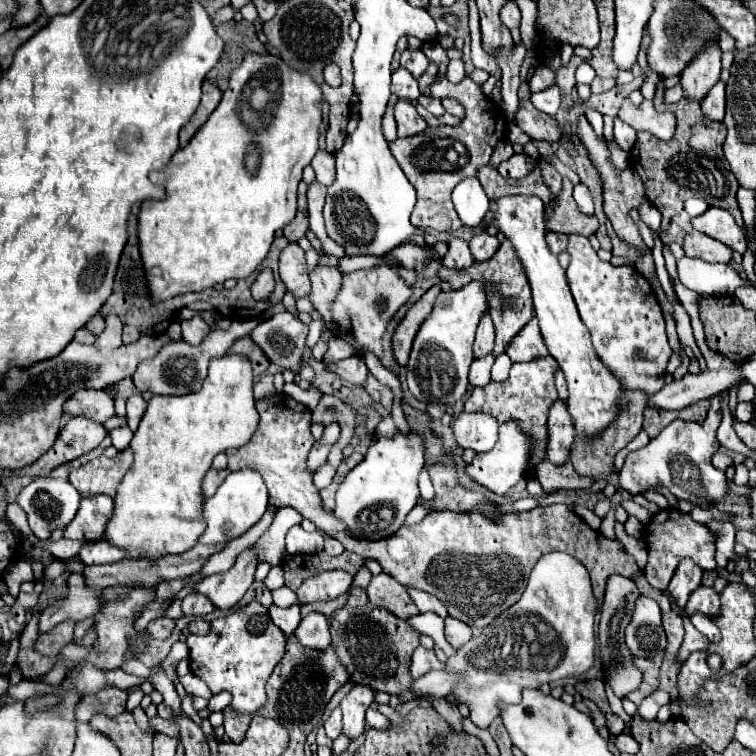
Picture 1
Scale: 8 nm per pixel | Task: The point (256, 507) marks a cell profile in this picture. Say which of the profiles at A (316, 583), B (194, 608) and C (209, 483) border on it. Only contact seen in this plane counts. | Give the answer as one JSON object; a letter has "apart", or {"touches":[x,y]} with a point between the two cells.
{"A":"apart","B":"apart","C":{"touches":[218,487]}}

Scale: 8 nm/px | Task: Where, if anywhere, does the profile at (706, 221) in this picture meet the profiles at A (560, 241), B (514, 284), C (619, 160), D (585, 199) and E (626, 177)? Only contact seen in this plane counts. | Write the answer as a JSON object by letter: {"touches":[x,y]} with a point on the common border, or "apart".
{"A":"apart","B":"apart","C":"apart","D":"apart","E":"apart"}

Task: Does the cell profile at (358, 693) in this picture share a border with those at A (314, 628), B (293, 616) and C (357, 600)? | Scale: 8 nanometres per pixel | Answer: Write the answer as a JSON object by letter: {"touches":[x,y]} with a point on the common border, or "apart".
{"A":"apart","B":"apart","C":{"touches":[367,684]}}

